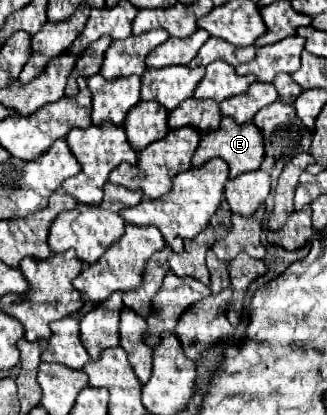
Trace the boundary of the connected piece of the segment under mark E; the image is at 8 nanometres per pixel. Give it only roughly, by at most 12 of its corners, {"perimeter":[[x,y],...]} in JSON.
{"perimeter":[[223,118],[201,138],[193,166],[229,164],[229,178],[257,170],[265,158],[253,122]]}

